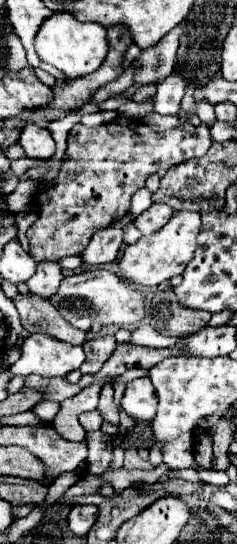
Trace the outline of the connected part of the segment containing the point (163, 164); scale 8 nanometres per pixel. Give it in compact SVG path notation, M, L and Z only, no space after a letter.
M74 125L68 135L68 159L64 161L54 185L40 191L36 207L40 207L40 219L28 229L30 255L36 261L54 261L68 255L78 255L86 249L94 229L104 229L122 219L130 209L132 195L144 187L148 175L160 169L170 169L186 159L202 157L210 149L210 129L206 125L196 127L196 135L184 129L172 129L156 133L152 129L138 129L130 125L128 135L120 137L110 133L108 125L96 129Z

